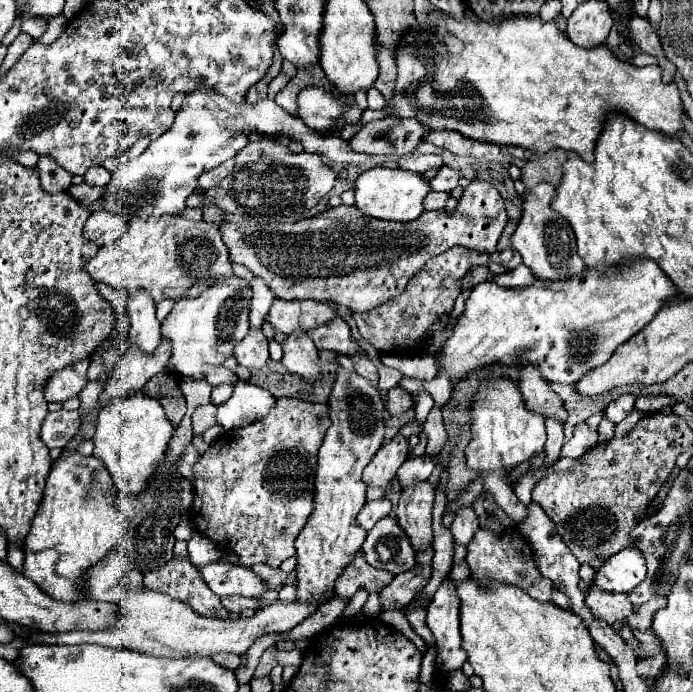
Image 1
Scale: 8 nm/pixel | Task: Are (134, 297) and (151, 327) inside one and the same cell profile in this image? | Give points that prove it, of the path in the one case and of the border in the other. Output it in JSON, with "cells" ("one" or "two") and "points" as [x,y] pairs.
{"cells":"one","points":[[147,316]]}

